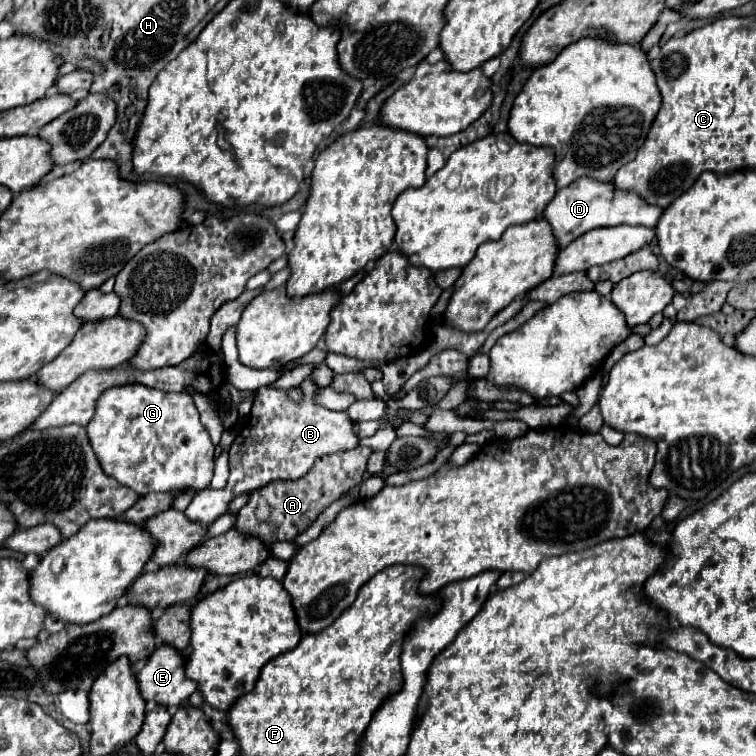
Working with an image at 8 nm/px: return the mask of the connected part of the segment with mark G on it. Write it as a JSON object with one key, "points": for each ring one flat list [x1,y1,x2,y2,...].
{"points":[[124,384,120,388,110,388,108,392,104,392,104,396,100,396,100,402,96,404,96,416,90,420,90,424,86,426,88,428,88,436,92,440,92,446,94,446,94,452,96,456,100,456,100,464,104,468,104,472,108,472,108,476,116,478,120,484,136,490,136,492,142,492,142,494,148,494,148,492,172,492,172,490,204,490,210,486,210,480,212,480,212,472,214,472,214,444,210,440,210,434,206,432,206,428,200,424,198,420,198,410,194,406,194,400,192,396,184,394,184,396,176,396,176,392,152,392,152,388,140,388,140,384]]}

